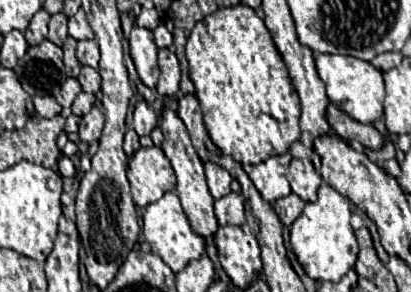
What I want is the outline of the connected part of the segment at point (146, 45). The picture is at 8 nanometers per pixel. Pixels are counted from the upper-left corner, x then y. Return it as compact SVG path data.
M135 26L129 36L129 46L131 46L131 58L135 62L139 78L143 80L145 86L155 88L159 78L159 66L157 66L157 46L153 42L151 30Z

